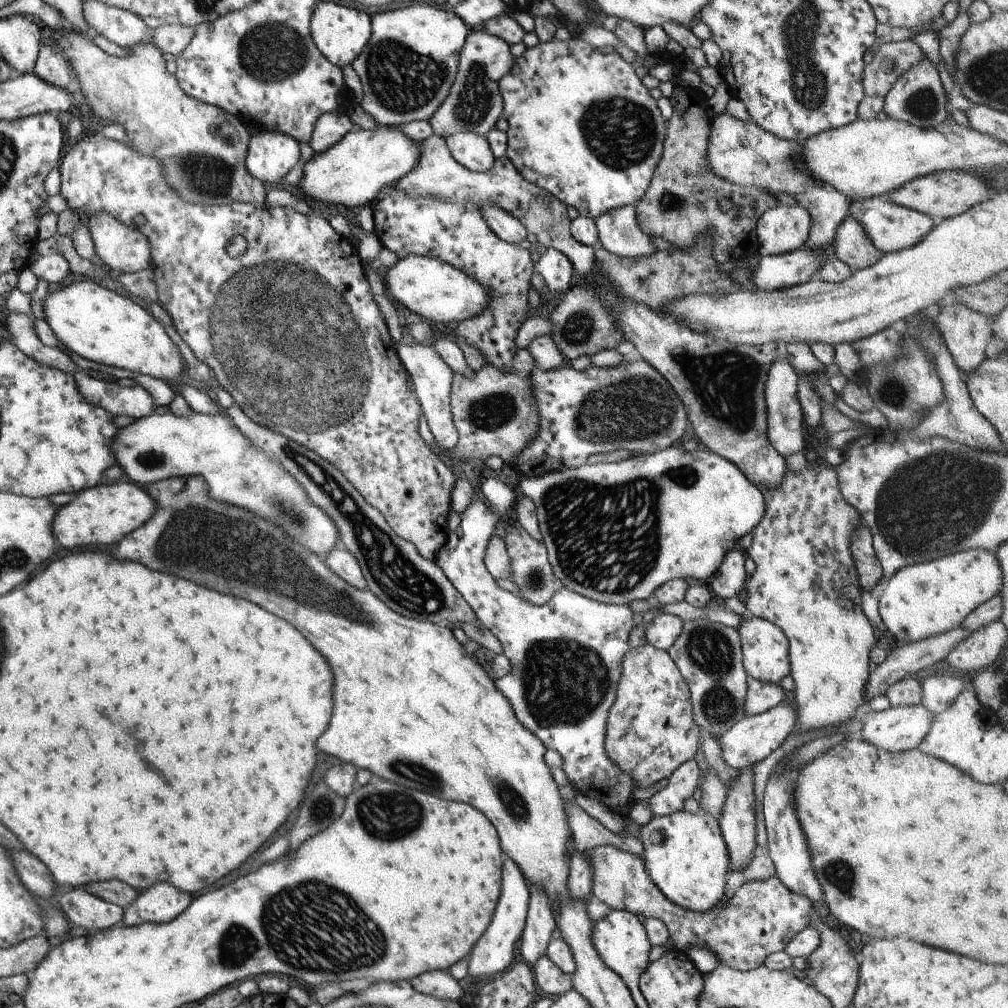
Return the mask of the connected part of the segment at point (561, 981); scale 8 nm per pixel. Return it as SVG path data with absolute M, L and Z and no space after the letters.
M546 956L539 958L531 969L534 983L547 994L563 994L572 988L572 975L559 970Z

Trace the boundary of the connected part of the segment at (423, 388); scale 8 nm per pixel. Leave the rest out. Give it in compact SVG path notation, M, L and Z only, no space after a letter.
M425 341L409 346L405 343L395 343L396 353L402 367L408 374L408 380L420 406L420 412L426 420L433 435L434 442L444 449L452 449L457 444L458 434L452 423L450 413L450 390L454 372L445 364L444 360Z

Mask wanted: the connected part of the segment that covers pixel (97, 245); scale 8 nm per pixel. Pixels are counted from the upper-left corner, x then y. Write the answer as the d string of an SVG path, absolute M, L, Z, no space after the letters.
M99 211L88 218L88 229L97 256L105 264L105 269L121 270L122 273L139 272L150 268L150 244L147 237L136 227L119 222L108 212Z

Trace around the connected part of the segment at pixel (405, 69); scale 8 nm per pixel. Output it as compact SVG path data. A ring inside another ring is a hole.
M419 2L372 14L367 44L349 64L363 87L359 102L363 112L369 114L377 125L383 126L401 125L413 120L428 121L455 80L458 56L466 36L465 23L453 10L431 3Z

